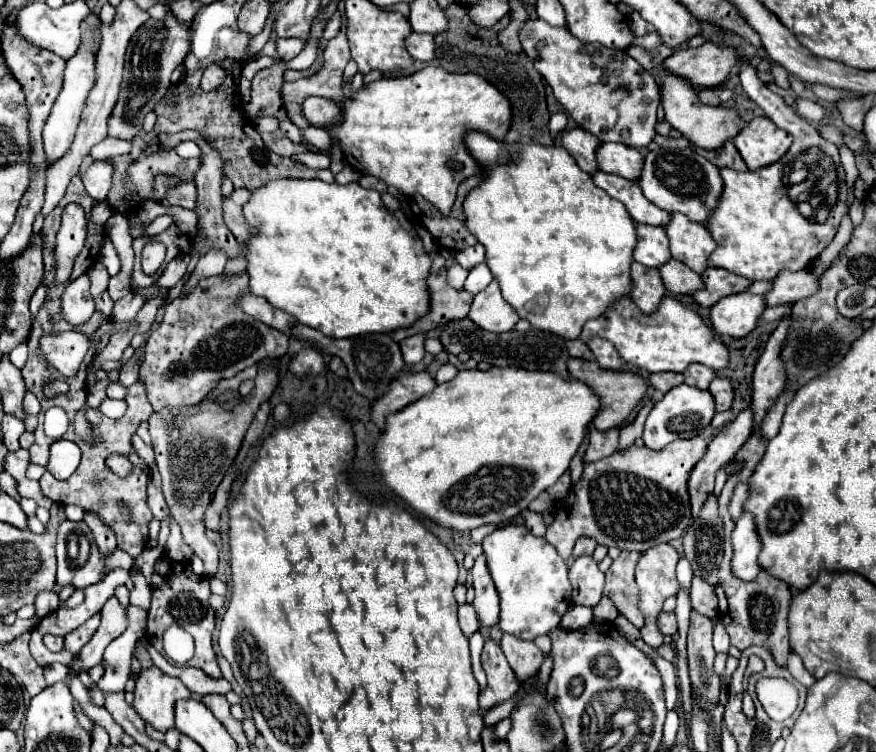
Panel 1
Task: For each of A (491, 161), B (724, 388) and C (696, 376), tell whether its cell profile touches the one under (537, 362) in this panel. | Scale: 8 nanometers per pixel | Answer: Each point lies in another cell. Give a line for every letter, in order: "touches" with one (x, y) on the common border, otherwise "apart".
A: touches (549, 332)
B: apart
C: apart

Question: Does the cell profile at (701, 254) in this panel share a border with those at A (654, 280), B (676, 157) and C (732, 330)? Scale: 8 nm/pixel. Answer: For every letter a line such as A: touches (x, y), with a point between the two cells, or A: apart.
A: apart
B: touches (687, 217)
C: apart

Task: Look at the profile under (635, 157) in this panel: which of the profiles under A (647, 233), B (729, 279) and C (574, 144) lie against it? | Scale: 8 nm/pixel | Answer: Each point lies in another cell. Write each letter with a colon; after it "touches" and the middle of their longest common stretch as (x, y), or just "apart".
A: apart
B: apart
C: touches (594, 155)

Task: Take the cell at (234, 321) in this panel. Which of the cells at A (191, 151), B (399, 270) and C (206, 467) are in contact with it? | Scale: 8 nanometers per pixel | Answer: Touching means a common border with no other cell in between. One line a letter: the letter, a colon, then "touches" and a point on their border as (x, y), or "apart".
A: apart
B: touches (247, 282)
C: touches (176, 408)

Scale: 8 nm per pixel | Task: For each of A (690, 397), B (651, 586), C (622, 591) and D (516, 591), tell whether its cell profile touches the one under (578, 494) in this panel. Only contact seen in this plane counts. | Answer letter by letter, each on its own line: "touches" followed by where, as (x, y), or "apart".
A: touches (669, 442)
B: touches (657, 544)
C: touches (632, 550)
D: touches (555, 548)

